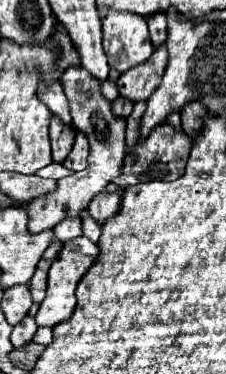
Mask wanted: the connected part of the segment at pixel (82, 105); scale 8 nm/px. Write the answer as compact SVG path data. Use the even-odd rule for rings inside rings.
M71 67L61 75L61 85L67 93L71 105L73 125L79 133L83 133L91 145L89 165L83 171L71 173L57 181L57 189L47 197L39 197L27 205L29 215L29 231L41 233L59 225L65 217L79 217L81 211L87 209L89 201L105 191L105 187L123 171L123 157L125 157L125 121L119 121L111 113L111 103L101 97L101 83L95 81L91 75L85 73L83 67Z

